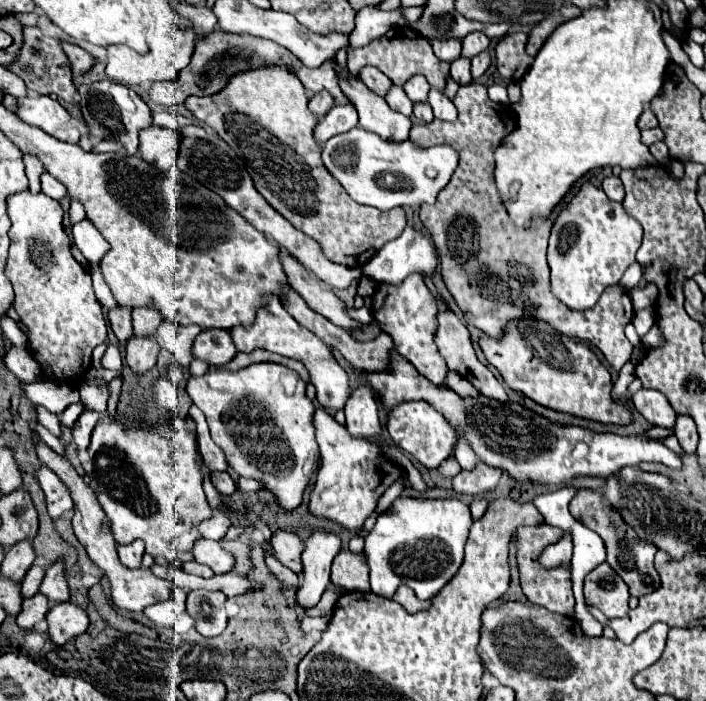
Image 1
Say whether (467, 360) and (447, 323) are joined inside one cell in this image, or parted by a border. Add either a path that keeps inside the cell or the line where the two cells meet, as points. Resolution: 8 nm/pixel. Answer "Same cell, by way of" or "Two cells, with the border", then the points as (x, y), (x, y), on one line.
Same cell, by way of (454, 344)

